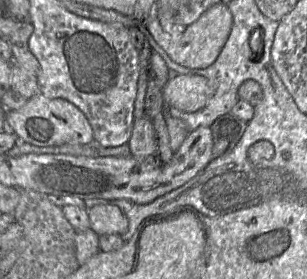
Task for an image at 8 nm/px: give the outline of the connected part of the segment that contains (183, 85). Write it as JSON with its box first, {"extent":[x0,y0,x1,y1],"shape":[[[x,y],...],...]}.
{"extent":[164,74,215,113],"shape":[[[177,74],[167,81],[164,98],[170,107],[193,113],[203,109],[215,91],[215,80],[200,75]]]}

